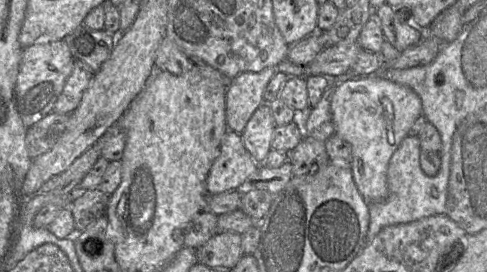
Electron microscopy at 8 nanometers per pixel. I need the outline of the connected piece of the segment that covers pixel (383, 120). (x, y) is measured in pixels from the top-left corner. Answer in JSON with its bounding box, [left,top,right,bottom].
[331,76,422,203]

